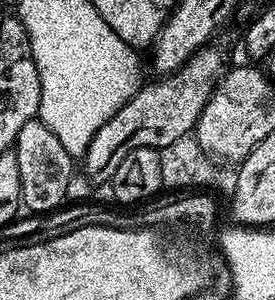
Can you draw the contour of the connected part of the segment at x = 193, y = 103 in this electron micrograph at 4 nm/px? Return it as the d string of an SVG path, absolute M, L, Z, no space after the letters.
M213 47L202 48L178 72L162 75L154 84L142 83L140 90L111 119L103 122L103 126L99 126L83 157L85 163L83 175L86 180L97 186L108 185L115 170L119 170L119 162L123 162L123 158L127 158L131 150L140 148L160 150L196 129L203 106L207 106L214 86L227 71L224 54Z

